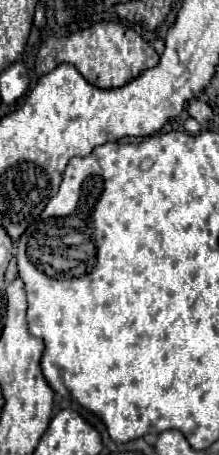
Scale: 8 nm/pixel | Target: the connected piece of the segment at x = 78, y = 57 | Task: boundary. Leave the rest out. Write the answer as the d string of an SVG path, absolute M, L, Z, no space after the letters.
M100 22L64 38L46 38L36 56L36 74L44 76L58 64L72 64L92 86L110 90L126 86L144 70L158 66L158 60L160 58L154 48L146 40L142 40L142 36L138 36L132 28L122 28L122 24L118 22Z

